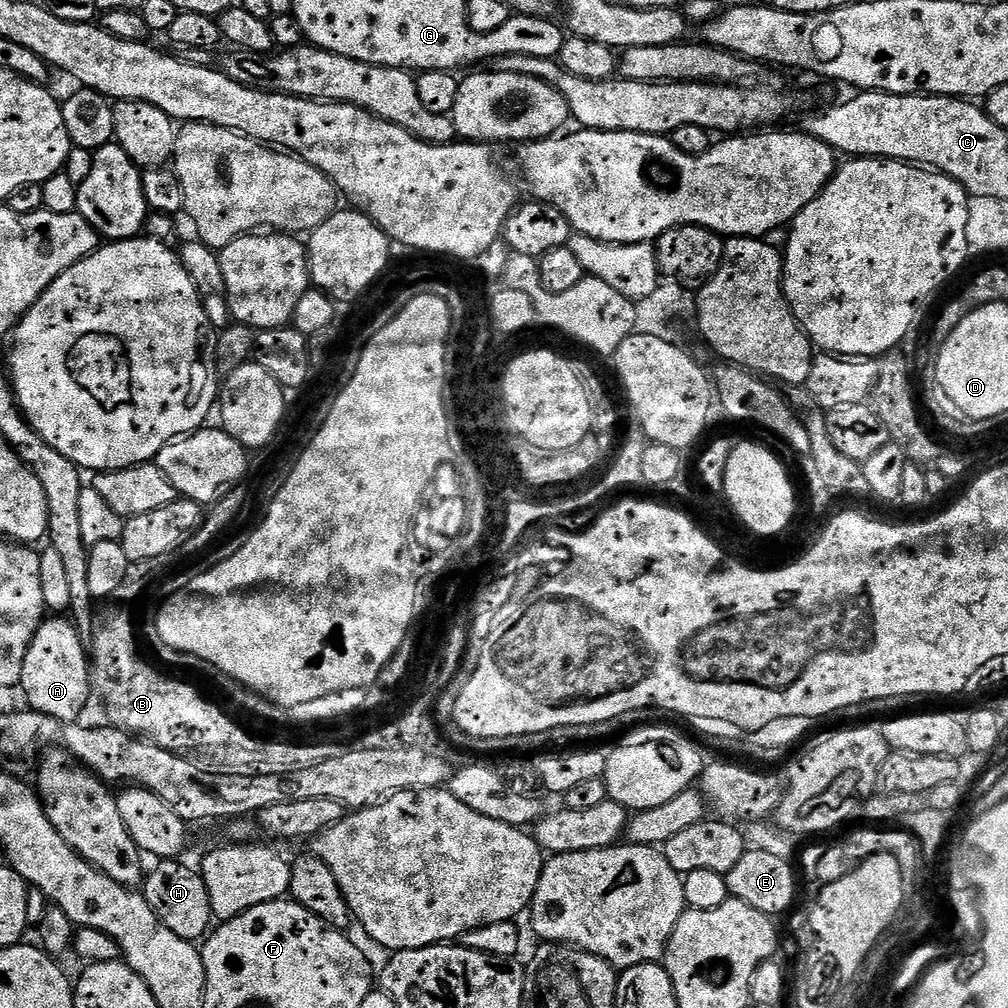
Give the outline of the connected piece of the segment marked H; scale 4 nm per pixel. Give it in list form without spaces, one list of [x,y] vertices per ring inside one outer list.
[[[179,859],[160,860],[157,868],[147,873],[142,885],[142,895],[146,902],[150,902],[150,910],[158,914],[166,930],[174,930],[174,934],[178,934],[178,938],[183,940],[200,942],[209,935],[214,924],[210,894],[206,890],[203,875],[197,869],[195,872],[194,869],[180,863],[184,862]]]

